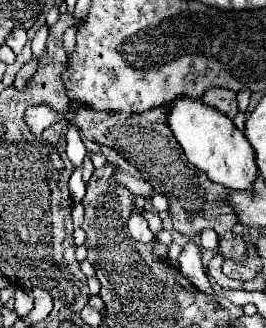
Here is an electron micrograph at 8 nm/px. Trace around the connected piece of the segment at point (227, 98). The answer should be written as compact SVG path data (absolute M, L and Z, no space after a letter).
M209 89L201 101L221 113L225 113L229 119L233 119L237 115L237 99L235 99L235 91L229 91L229 89Z

